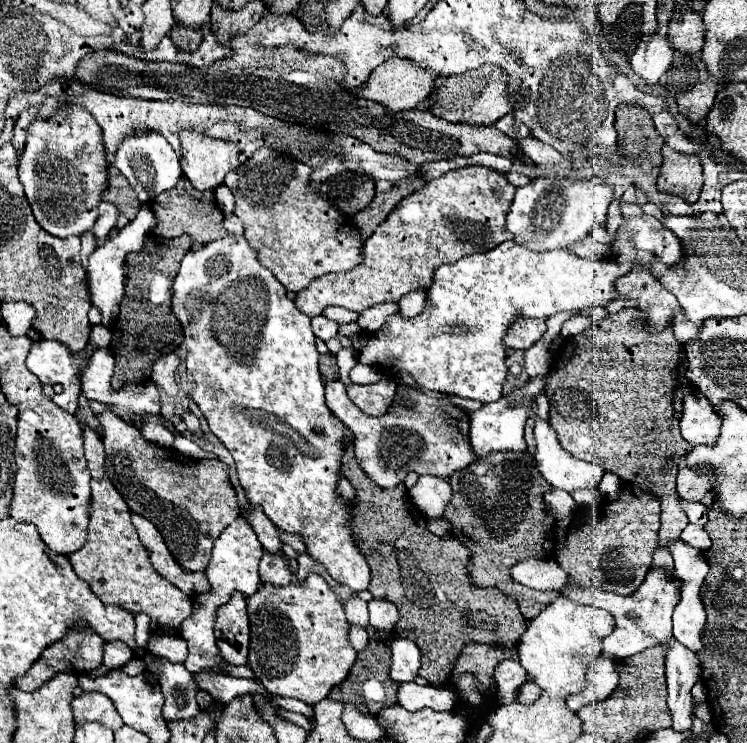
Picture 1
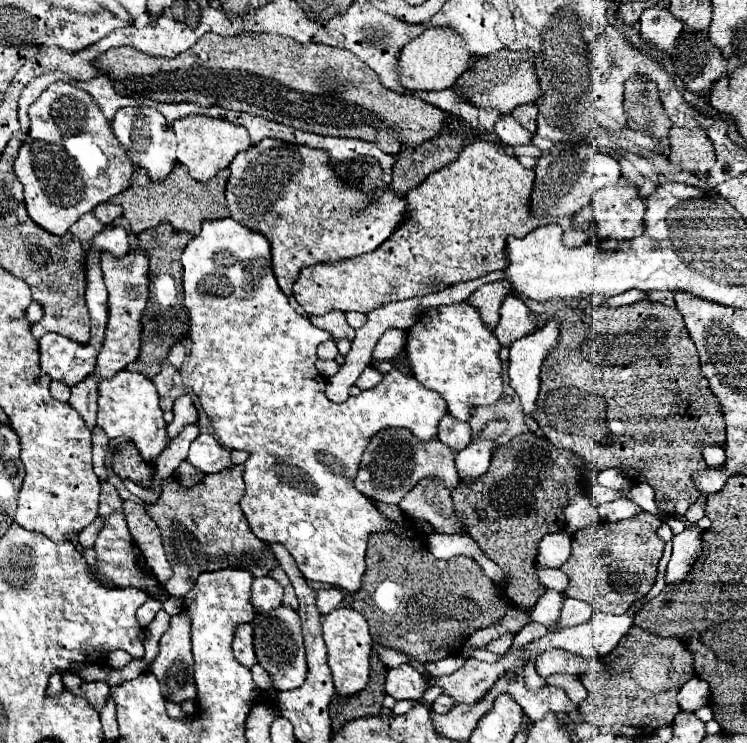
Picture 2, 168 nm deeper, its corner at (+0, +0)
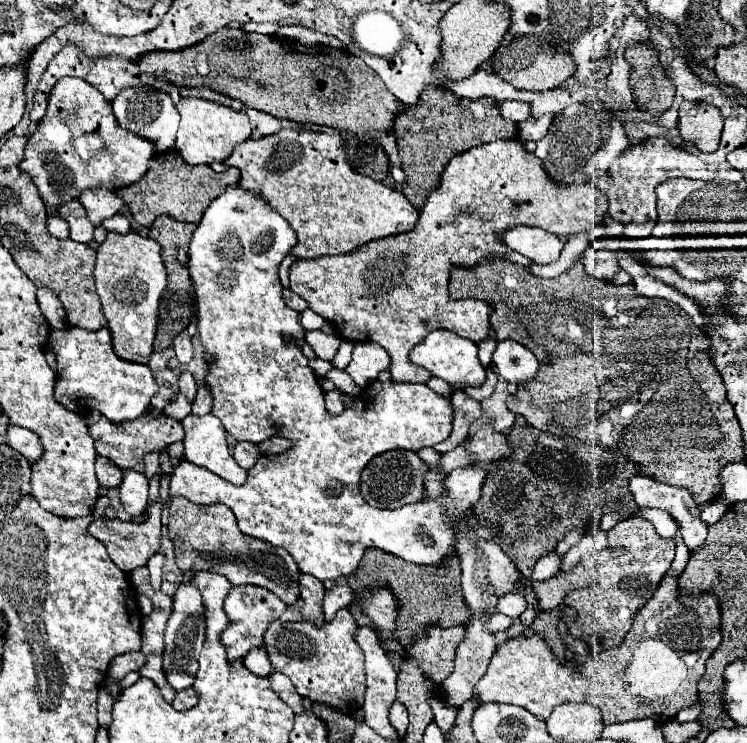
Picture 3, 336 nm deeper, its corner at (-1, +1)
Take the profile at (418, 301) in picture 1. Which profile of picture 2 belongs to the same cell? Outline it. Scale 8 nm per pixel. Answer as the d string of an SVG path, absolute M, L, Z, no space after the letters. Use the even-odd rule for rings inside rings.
M388 328L382 338L378 340L378 344L374 346L374 360L392 360L396 358L406 344L406 332L400 328Z

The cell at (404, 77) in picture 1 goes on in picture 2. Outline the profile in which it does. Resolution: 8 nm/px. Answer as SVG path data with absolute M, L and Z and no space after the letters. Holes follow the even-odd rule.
M428 28L422 36L414 38L400 50L396 74L400 84L408 92L432 92L450 88L460 76L460 72L466 70L468 62L470 56L464 52L464 46L460 44L460 40L456 40L454 32L448 32L444 28Z

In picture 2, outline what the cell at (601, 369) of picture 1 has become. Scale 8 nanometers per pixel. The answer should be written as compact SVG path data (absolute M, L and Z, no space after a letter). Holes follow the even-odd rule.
M534 300L524 302L536 314L540 326L552 318L564 320L560 342L544 360L540 374L536 422L544 436L556 444L556 448L570 450L596 470L618 468L632 484L634 480L638 484L650 484L656 492L656 506L662 502L674 504L674 516L658 516L664 522L682 518L688 506L700 496L692 484L692 472L706 468L700 446L710 442L724 444L724 420L720 420L716 398L700 372L696 348L684 328L682 316L674 308L650 300L640 300L616 310L594 308L586 300L560 300L552 304L536 304ZM632 380L644 382L642 398Z

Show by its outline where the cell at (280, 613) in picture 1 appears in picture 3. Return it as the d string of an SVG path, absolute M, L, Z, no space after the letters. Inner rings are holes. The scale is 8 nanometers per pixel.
M341 609L331 623L317 627L313 623L281 623L273 621L265 633L265 649L273 667L285 673L301 697L323 703L341 713L351 715L361 709L365 693L363 651L353 639L355 621L347 609Z

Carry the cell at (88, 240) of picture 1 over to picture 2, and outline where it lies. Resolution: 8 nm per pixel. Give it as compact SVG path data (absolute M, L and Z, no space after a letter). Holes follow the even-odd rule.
M92 212L80 216L80 220L70 228L70 232L72 232L78 240L82 240L82 242L92 240L92 238L94 238L98 232L102 232L102 230L104 230L104 226L94 218Z

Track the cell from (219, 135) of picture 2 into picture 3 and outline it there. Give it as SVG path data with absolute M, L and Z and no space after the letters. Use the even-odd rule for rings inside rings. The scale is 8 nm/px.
M183 97L179 99L177 109L181 113L181 125L177 131L175 147L187 163L211 165L213 161L225 161L233 151L233 147L241 141L247 141L251 135L249 117L231 107L225 107L207 99Z

